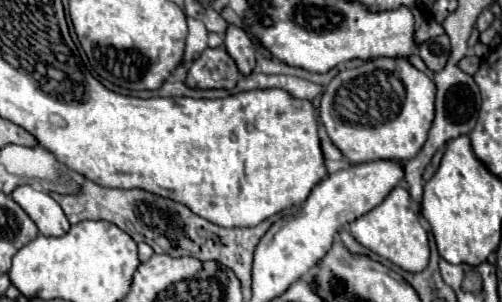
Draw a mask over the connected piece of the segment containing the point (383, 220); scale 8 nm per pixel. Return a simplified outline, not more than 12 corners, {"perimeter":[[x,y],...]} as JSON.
{"perimeter":[[400,185],[350,223],[366,249],[426,269],[428,231]]}

